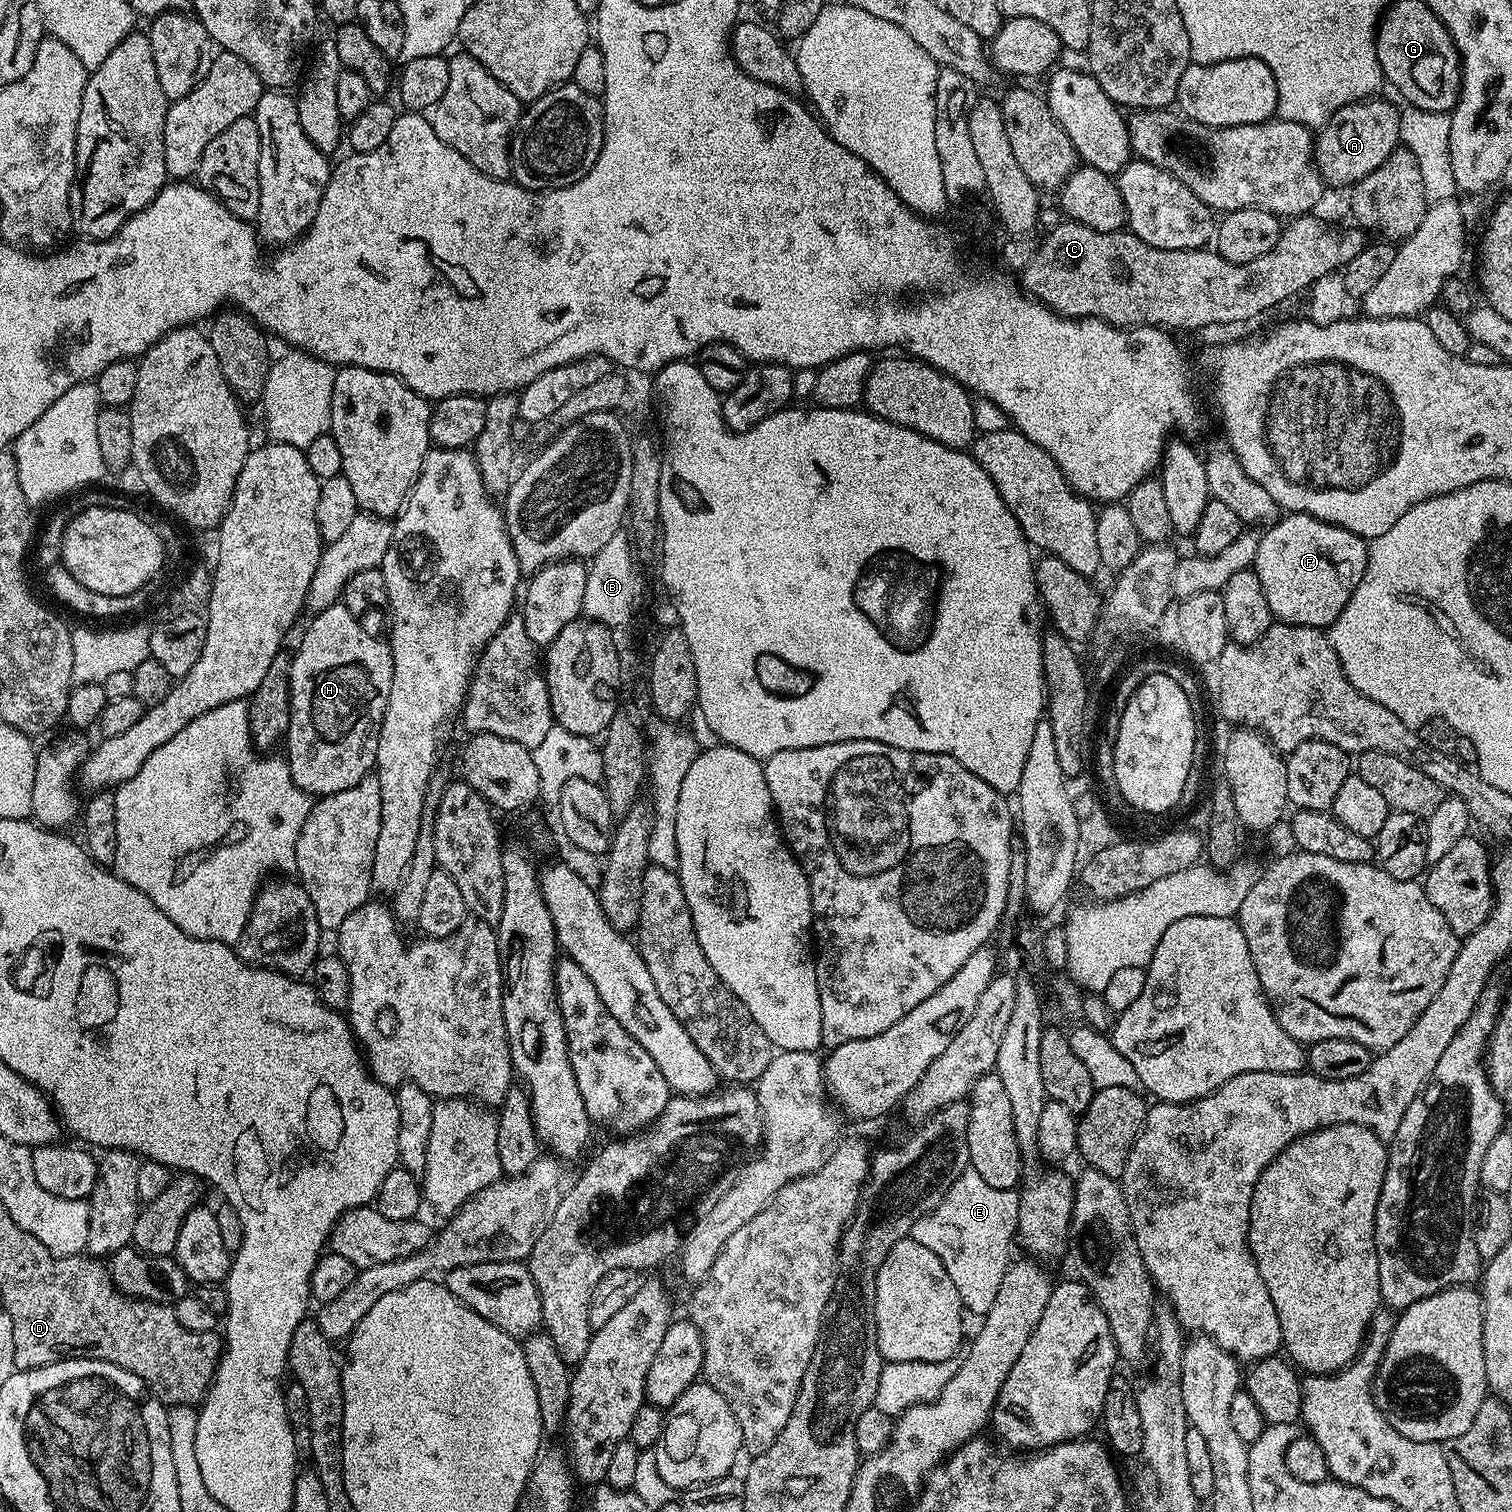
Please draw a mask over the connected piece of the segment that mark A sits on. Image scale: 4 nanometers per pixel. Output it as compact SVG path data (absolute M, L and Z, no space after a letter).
M1369 98L1342 106L1329 118L1327 124L1319 129L1318 135L1314 140L1314 159L1316 168L1320 172L1320 177L1324 179L1325 185L1329 189L1344 187L1347 189L1349 186L1356 185L1359 180L1366 178L1374 170L1378 170L1378 166L1382 166L1386 162L1386 158L1390 158L1390 154L1401 147L1401 109L1399 107L1395 108L1388 100L1380 99Z

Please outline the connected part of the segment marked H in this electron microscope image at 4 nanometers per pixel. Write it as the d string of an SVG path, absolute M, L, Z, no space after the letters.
M342 602L321 608L308 624L296 652L291 653L290 726L286 733L286 759L294 786L313 798L350 790L375 769L378 734L386 714L392 681L392 650L363 628L361 621Z

